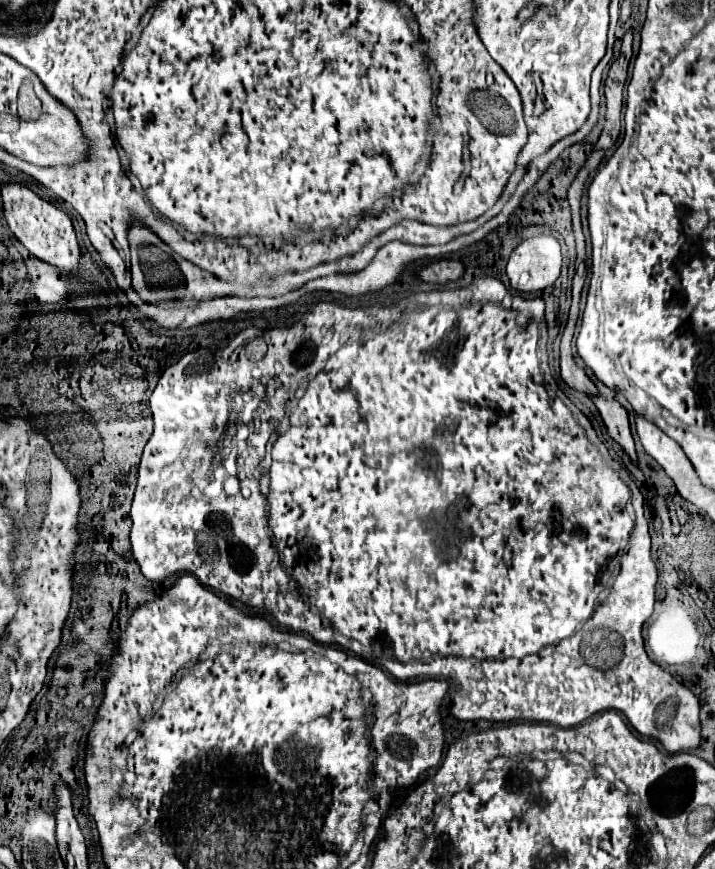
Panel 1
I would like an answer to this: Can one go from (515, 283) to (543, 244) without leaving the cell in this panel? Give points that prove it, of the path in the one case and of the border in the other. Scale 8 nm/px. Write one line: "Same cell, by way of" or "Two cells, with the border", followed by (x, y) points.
Same cell, by way of (515, 275)

